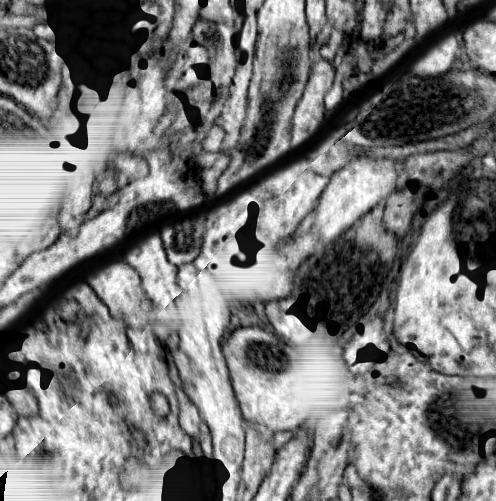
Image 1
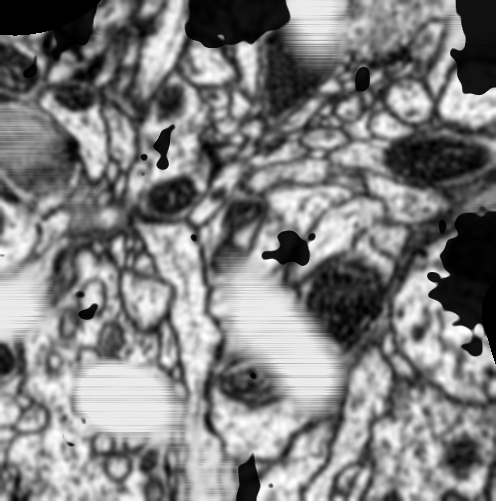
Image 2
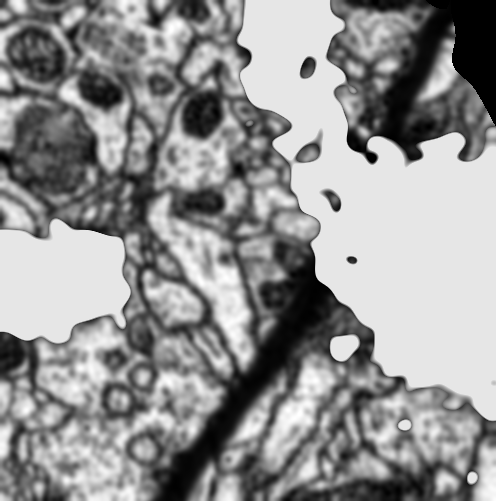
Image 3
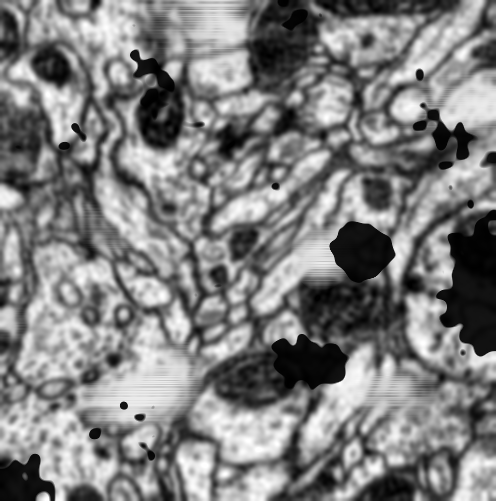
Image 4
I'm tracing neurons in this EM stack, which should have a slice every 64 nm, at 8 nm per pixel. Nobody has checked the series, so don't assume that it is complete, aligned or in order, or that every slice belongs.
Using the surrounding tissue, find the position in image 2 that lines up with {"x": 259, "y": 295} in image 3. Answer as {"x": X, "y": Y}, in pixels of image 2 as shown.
{"x": 210, "y": 268}

